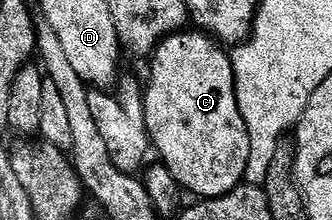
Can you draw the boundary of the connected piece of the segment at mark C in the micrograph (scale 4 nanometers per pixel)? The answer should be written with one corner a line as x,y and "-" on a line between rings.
184,29
177,31
173,35
167,36
159,42
153,54
150,56
151,76
147,79
147,92
142,92
141,98
143,101
143,120
147,126
147,134
150,135
154,150
159,150
158,158
161,160
164,167
167,167
176,183
182,190
187,190
195,194
199,199
216,199
219,196
224,196
225,193
231,192
235,187
240,186
246,178
251,165
251,142
249,141
249,133
245,129
245,121
241,117
241,109
237,105
237,93
235,92
235,74
233,73
233,65
231,64
231,55
228,52
223,52
224,48
220,46
216,40
210,35
198,29

